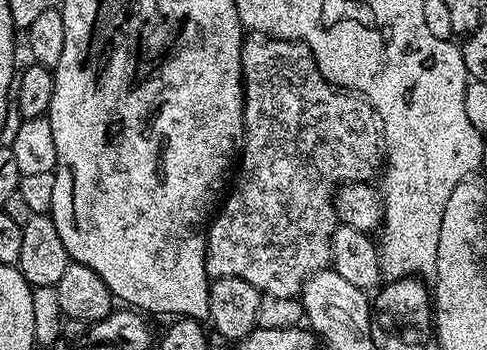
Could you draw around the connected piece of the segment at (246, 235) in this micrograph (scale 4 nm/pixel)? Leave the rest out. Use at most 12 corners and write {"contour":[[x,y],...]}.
{"contour":[[245,40],[244,143],[209,278],[295,298],[336,190],[382,169],[372,104],[299,41]]}

